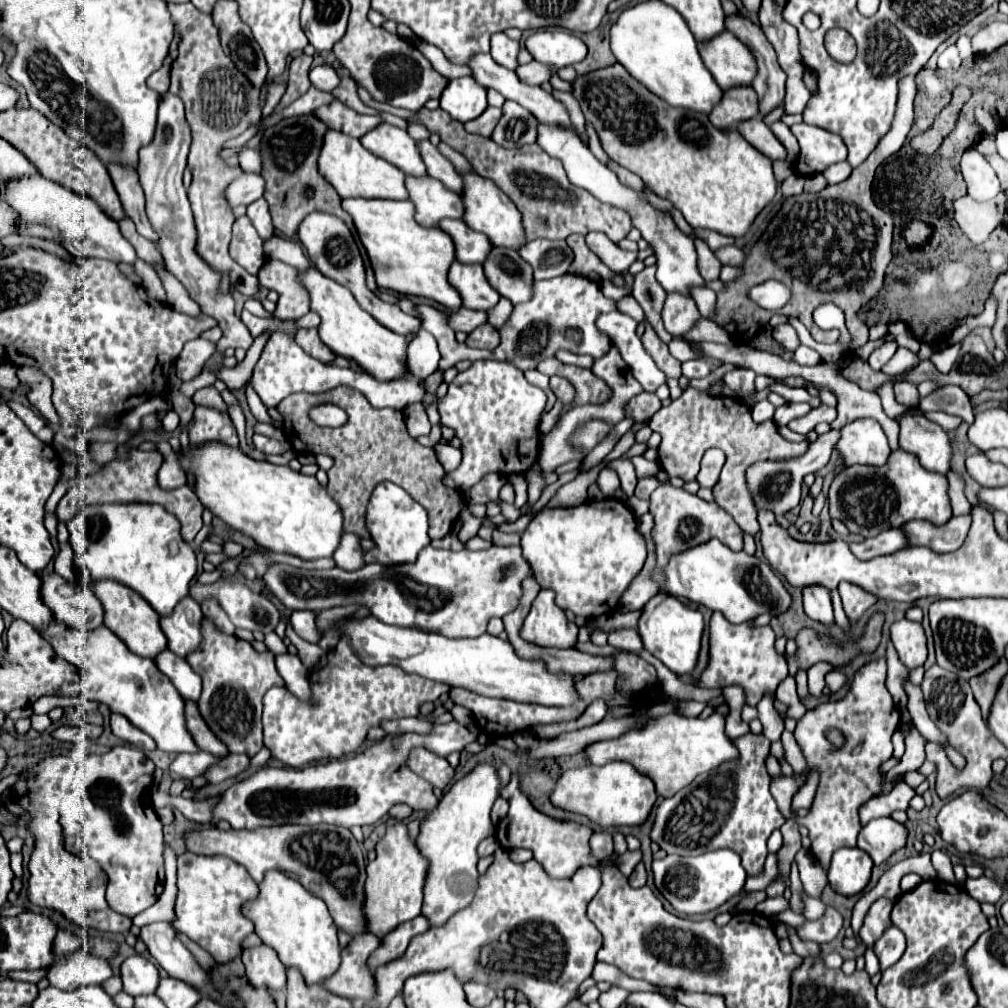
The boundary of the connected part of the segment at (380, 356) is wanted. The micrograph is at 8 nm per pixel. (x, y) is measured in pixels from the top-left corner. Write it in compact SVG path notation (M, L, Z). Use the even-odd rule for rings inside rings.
M311 268L305 274L299 274L309 288L311 310L321 314L319 336L321 340L337 354L355 360L367 374L371 374L379 382L391 382L397 378L405 378L409 374L407 366L407 338L395 334L393 330L379 324L369 312L365 312L351 290L341 286L339 282L319 274L317 268Z

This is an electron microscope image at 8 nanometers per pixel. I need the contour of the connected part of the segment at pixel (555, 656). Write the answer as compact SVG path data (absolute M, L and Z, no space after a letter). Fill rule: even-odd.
M531 576L527 580L523 580L523 602L519 602L517 610L513 614L507 614L503 616L505 620L505 628L507 628L507 634L509 634L509 642L515 646L515 652L521 656L521 658L543 658L547 662L547 668L553 670L553 672L569 672L569 674L575 674L575 676L589 676L589 674L595 674L595 672L609 672L609 670L615 670L615 658L613 656L595 656L595 654L587 654L587 652L579 652L575 648L565 648L565 650L559 650L559 648L543 648L543 646L535 646L531 642L525 642L521 636L519 636L519 630L521 630L521 624L531 608L531 602L535 600L535 596L539 594L541 586L537 584L537 580Z

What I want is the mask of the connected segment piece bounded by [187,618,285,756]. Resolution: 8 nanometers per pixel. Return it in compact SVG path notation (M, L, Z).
M205 618L205 642L203 650L189 654L187 662L203 678L203 694L199 698L199 710L205 722L231 746L231 752L255 756L263 748L261 730L261 698L271 686L283 686L283 678L275 668L273 652L257 652L249 642L227 636Z

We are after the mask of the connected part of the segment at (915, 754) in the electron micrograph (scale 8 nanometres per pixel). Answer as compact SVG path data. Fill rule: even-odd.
M913 728L911 734L905 736L905 754L903 754L903 758L899 760L899 764L897 764L895 768L891 768L891 770L887 772L889 780L885 780L885 782L891 782L891 788L889 788L889 784L885 784L885 786L883 786L885 790L883 790L881 794L883 794L883 796L889 794L889 792L893 790L893 786L895 786L895 780L897 780L901 774L911 772L911 770L917 770L923 762L925 762L925 740L923 740L923 736Z

